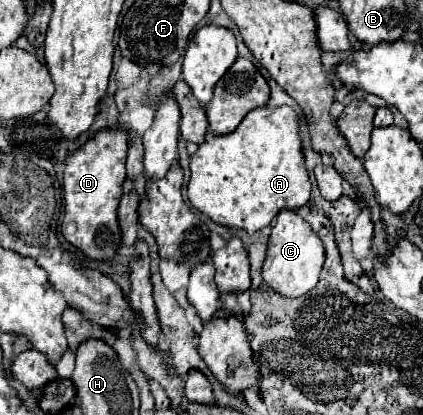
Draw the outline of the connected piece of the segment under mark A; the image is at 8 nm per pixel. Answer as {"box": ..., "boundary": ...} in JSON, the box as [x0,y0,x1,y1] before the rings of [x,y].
{"box":[187,107,311,235],"boundary":[[[259,107],[241,121],[229,135],[207,133],[205,143],[191,155],[191,179],[187,185],[189,201],[195,209],[205,213],[219,225],[231,229],[245,229],[249,235],[271,225],[281,209],[299,209],[309,201],[311,181],[305,167],[303,145],[299,137],[299,119],[291,107]]]}

